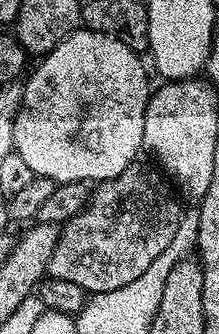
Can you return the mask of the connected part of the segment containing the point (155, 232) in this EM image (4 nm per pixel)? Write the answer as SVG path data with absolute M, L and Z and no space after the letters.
M135 161L123 169L119 177L100 180L92 188L89 204L60 228L57 244L49 258L49 275L72 281L85 292L98 295L111 289L123 289L123 285L131 285L135 277L140 277L150 267L151 261L155 261L155 257L159 257L159 253L171 245L175 229L179 229L183 210L182 204L177 204L178 196L166 176L156 166L153 167L144 167L141 161Z

